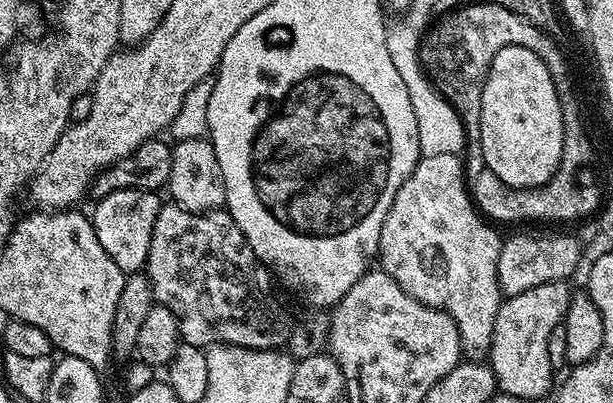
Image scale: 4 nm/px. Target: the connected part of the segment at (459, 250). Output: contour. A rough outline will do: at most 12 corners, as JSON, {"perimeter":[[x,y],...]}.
{"perimeter":[[460,155],[420,157],[377,262],[491,349],[503,238]]}

